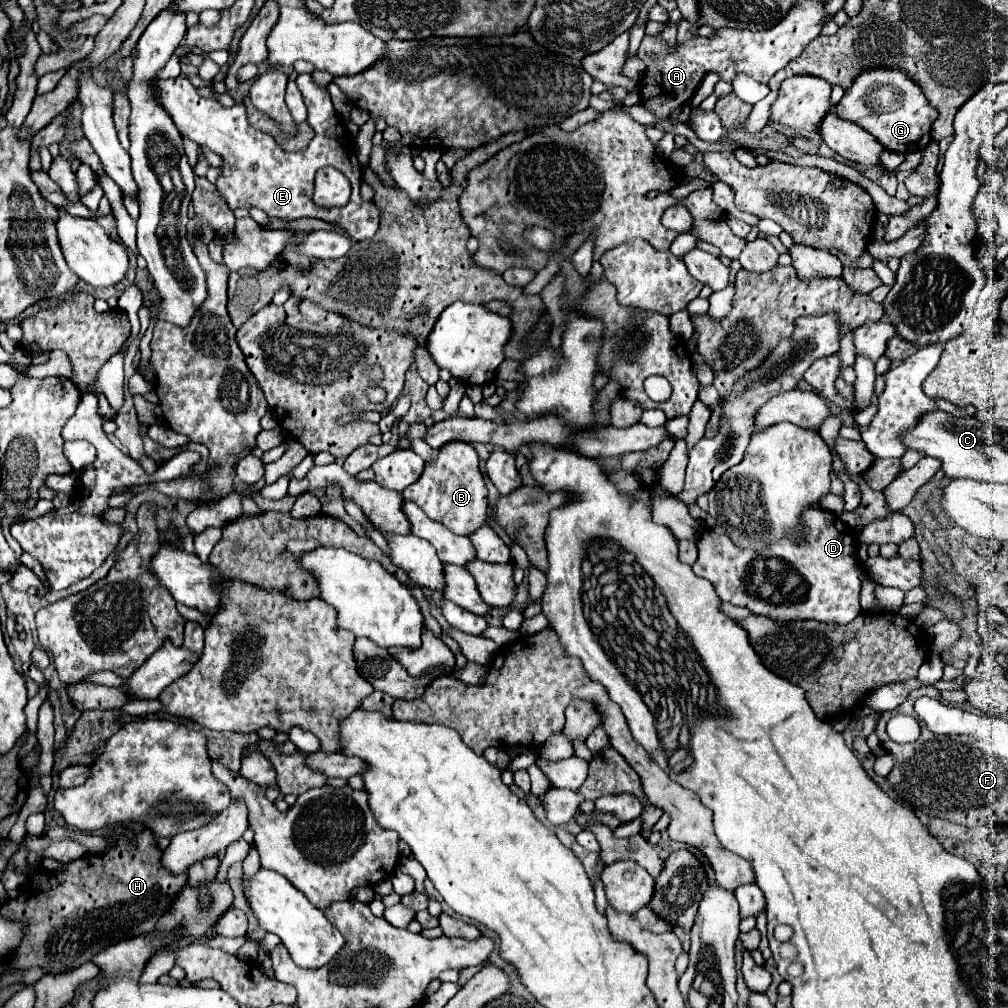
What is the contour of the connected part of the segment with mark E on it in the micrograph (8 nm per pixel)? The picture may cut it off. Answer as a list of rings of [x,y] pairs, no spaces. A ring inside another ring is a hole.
[[[186,75],[176,79],[160,79],[152,83],[152,95],[160,107],[172,117],[176,129],[182,137],[192,139],[200,147],[208,147],[224,159],[222,177],[216,181],[218,195],[228,203],[228,207],[260,207],[270,217],[278,219],[300,219],[300,217],[316,217],[322,221],[330,221],[332,225],[348,231],[356,241],[370,239],[378,231],[378,209],[370,201],[360,199],[360,183],[362,183],[362,167],[356,159],[356,143],[348,133],[344,119],[334,111],[330,95],[326,89],[314,85],[310,75],[298,75],[296,85],[304,97],[308,107],[308,123],[316,131],[316,137],[310,141],[308,149],[300,153],[286,153],[274,141],[272,135],[254,129],[246,121],[244,105],[234,105],[232,109],[222,107],[216,99],[204,99],[198,95],[196,87],[190,83]],[[322,167],[334,167],[342,171],[350,185],[352,195],[348,205],[324,209],[312,203],[314,191],[314,175]]]

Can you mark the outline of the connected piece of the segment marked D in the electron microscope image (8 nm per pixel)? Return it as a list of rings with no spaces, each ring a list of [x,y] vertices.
[[[812,507],[804,511],[806,543],[796,545],[780,539],[764,551],[740,551],[728,535],[708,531],[698,541],[698,559],[694,573],[708,579],[722,601],[746,607],[756,615],[776,621],[816,619],[822,623],[848,625],[860,615],[860,585],[864,563],[858,559],[860,535],[834,513]]]

